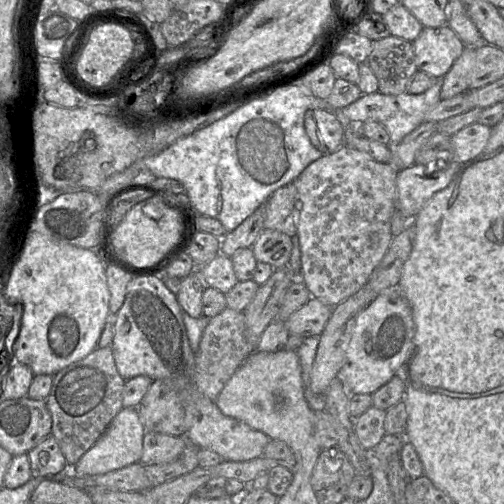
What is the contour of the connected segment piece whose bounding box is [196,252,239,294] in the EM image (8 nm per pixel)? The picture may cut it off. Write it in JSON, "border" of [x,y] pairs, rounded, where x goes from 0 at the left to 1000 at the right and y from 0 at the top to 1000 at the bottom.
{"border":[[[438,500],[415,522],[389,534],[407,569],[421,569],[448,583],[474,558],[466,546],[458,510]]]}

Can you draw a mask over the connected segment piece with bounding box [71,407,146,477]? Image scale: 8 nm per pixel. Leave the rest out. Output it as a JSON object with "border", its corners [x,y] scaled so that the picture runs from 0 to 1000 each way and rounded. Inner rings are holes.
{"border":[[[244,808],[190,879],[141,927],[143,938],[153,946],[181,946],[276,917],[288,859],[274,812]]]}

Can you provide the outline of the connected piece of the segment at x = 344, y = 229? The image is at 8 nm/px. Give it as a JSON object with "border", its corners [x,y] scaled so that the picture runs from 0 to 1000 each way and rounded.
{"border":[[[681,288],[667,302],[641,308],[637,313],[611,327],[603,339],[579,361],[587,371],[587,405],[589,415],[589,468],[593,472],[597,500],[597,550],[593,552],[609,569],[617,589],[633,593],[653,607],[667,607],[688,591],[710,579],[724,563],[738,538],[752,526],[764,508],[776,478],[776,435],[786,419],[788,377],[786,353],[790,339],[772,323],[744,319],[734,308],[702,294]]]}

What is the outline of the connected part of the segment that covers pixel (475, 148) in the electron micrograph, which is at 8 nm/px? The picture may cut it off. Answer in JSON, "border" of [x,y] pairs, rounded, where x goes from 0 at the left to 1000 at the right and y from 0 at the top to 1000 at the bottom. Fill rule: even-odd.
{"border":[[[944,242],[895,270],[901,319],[921,325],[946,312],[964,292],[972,268],[972,252]]]}

